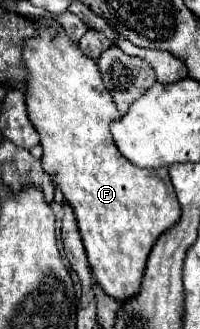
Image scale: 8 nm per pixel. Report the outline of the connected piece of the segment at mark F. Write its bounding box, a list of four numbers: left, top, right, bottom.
[23,19,181,301]

